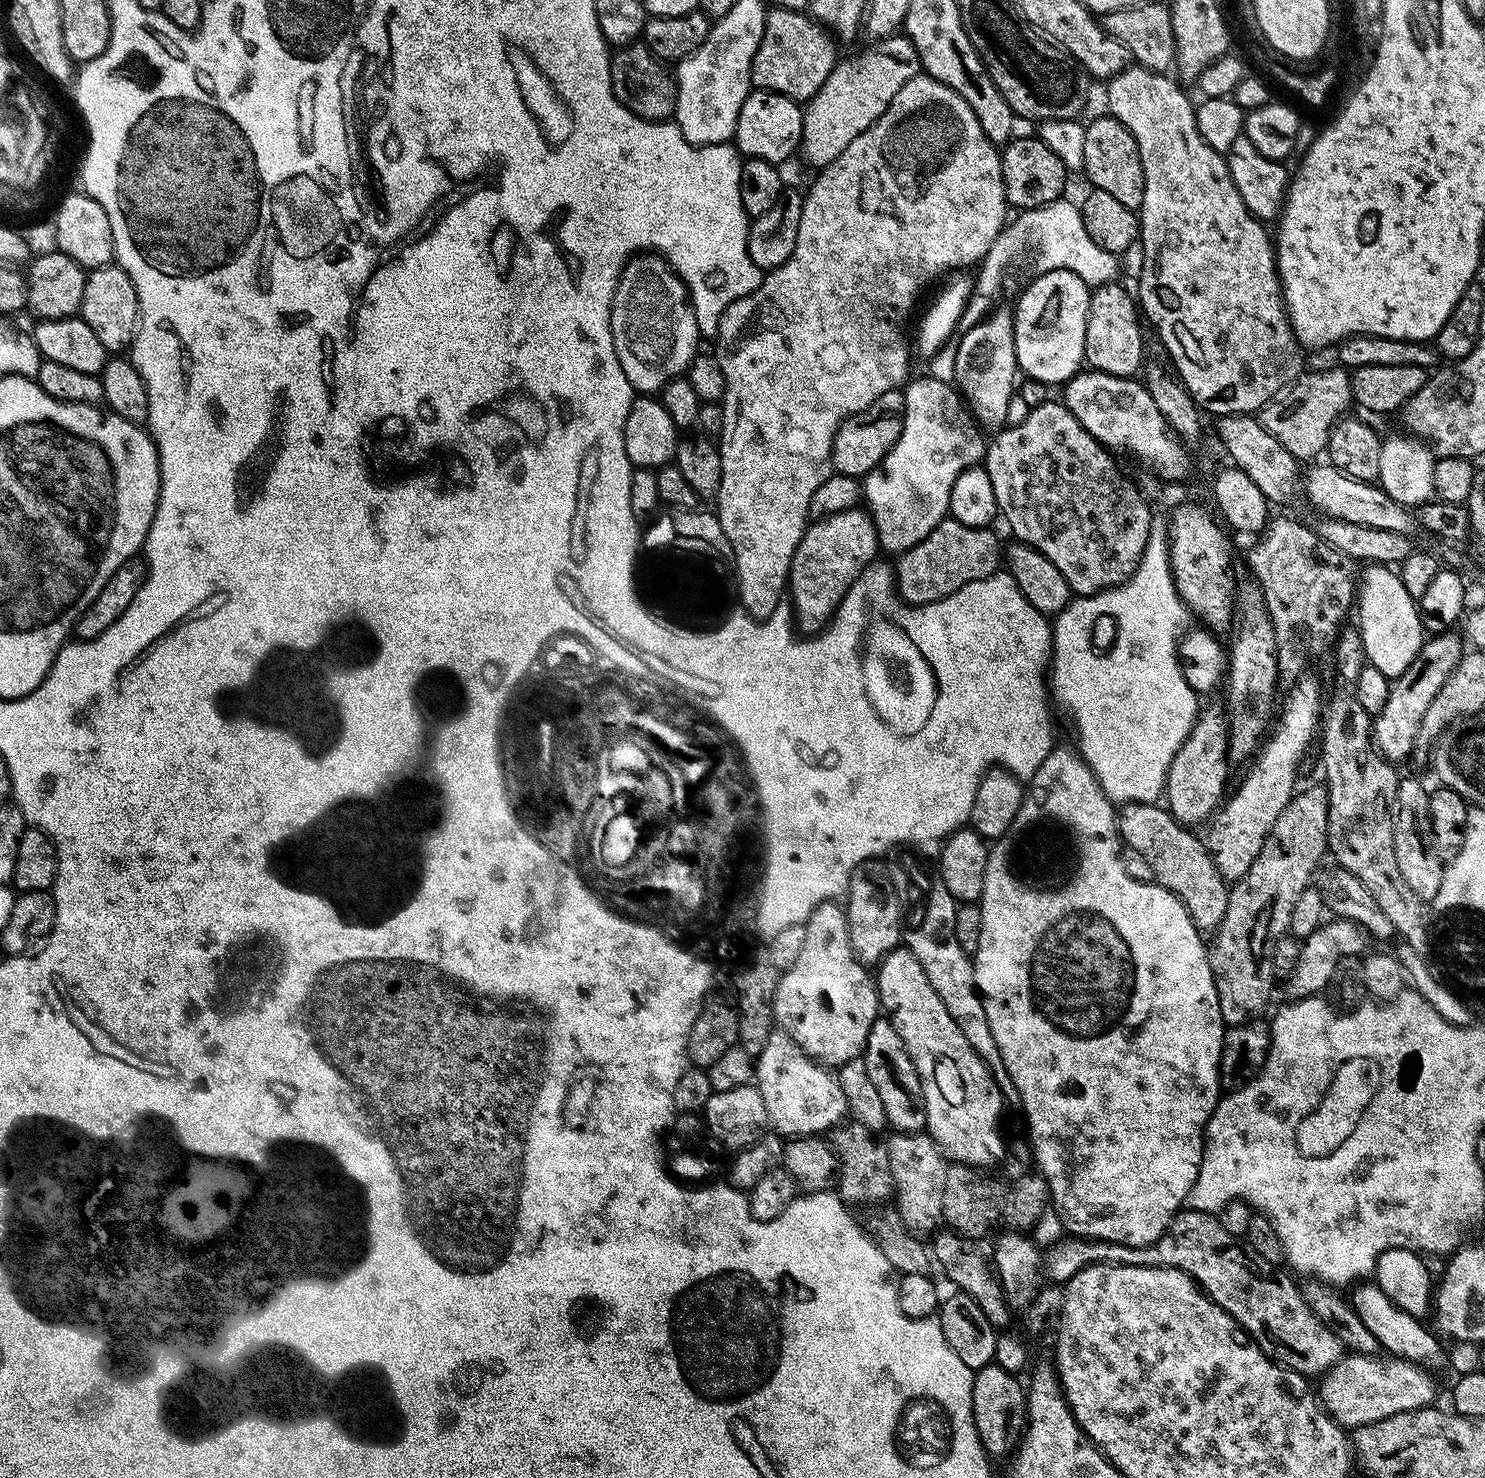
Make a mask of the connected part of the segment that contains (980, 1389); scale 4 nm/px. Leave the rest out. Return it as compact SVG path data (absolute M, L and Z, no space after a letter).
M990 1363L985 1368L975 1369L972 1377L972 1417L974 1426L978 1432L978 1438L984 1451L989 1457L1007 1457L1015 1449L1026 1424L1026 1388L1023 1383L1019 1384L1017 1377L1013 1373L1002 1370L996 1363Z

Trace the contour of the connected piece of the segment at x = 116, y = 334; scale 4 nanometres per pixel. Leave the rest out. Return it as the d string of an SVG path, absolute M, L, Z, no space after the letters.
M115 263L104 268L91 269L84 277L82 290L82 306L78 313L79 319L94 330L98 342L110 354L120 354L123 350L131 349L132 341L136 339L136 330L140 322L140 307L138 294L134 290L134 282L130 282L130 274Z

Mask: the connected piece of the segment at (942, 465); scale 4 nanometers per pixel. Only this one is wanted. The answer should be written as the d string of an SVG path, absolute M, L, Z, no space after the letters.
M929 374L921 380L909 379L903 389L904 425L898 442L886 453L879 466L873 468L862 480L862 504L871 516L881 549L886 553L909 552L918 542L925 540L949 515L950 490L958 474L967 468L975 468L986 455L986 436L968 410L959 391L951 383L939 381Z

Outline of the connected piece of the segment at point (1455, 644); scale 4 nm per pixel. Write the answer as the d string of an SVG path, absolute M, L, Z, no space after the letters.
M1436 634L1425 639L1424 645L1420 647L1418 658L1414 658L1414 662L1406 666L1403 674L1391 681L1390 698L1386 698L1386 706L1382 706L1382 710L1372 721L1372 739L1376 751L1385 760L1391 762L1404 760L1416 748L1416 735L1422 726L1426 709L1430 707L1430 702L1434 702L1434 694L1442 690L1442 682L1446 682L1446 678L1454 674L1456 663L1466 651L1461 637L1452 635Z

